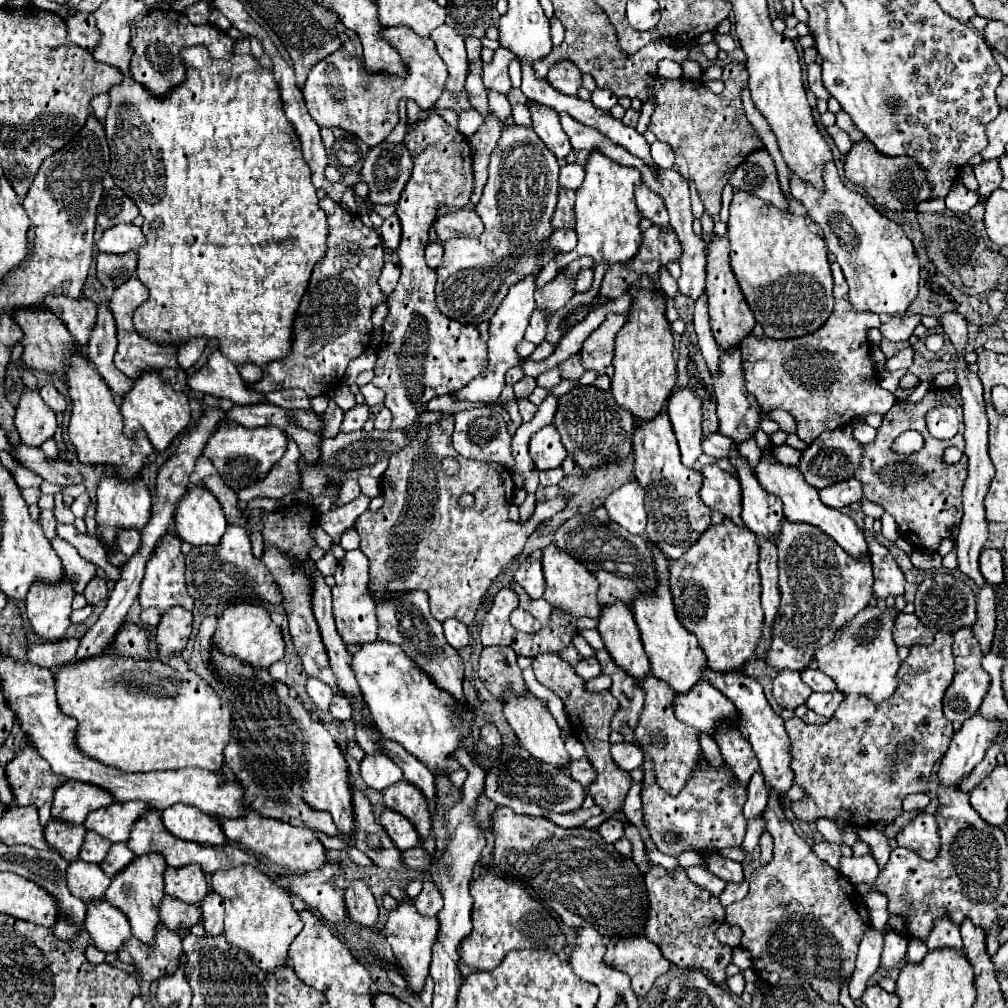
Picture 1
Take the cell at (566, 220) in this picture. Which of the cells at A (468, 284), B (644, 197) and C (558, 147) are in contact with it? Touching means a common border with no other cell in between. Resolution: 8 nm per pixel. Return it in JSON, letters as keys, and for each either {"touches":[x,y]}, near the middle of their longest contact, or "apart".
{"A":{"touches":[555,209]},"B":"apart","C":"apart"}

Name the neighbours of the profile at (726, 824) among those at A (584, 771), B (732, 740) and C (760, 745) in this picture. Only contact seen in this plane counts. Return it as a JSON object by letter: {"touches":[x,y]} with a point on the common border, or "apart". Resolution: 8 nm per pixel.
{"A":"apart","B":{"touches":[735,775]},"C":"apart"}

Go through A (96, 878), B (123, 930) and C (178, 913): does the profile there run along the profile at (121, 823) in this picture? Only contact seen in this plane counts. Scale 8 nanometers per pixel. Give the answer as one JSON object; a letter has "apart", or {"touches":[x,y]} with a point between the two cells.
{"A":"apart","B":"apart","C":"apart"}

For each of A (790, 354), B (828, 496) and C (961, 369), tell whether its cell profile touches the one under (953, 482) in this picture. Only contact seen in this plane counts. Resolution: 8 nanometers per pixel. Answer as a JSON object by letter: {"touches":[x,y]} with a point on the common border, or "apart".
{"A":{"touches":[889,408]},"B":{"touches":[860,484]},"C":{"touches":[962,489]}}

